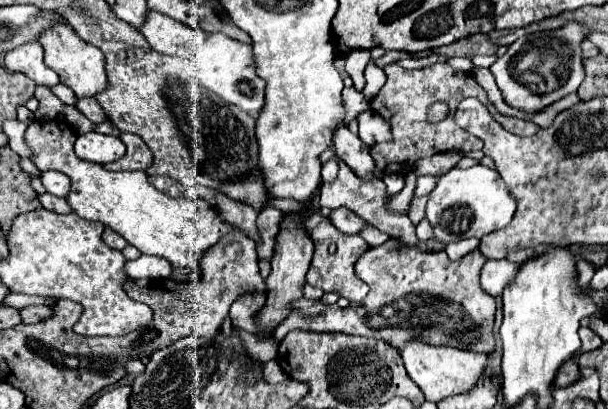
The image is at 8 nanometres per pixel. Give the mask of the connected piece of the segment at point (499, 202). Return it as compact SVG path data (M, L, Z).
M475 165L469 169L453 167L447 173L439 175L425 207L425 217L433 227L433 235L443 243L471 237L481 239L483 235L505 227L513 219L513 213L515 201L509 197L505 183L493 169L485 165Z

